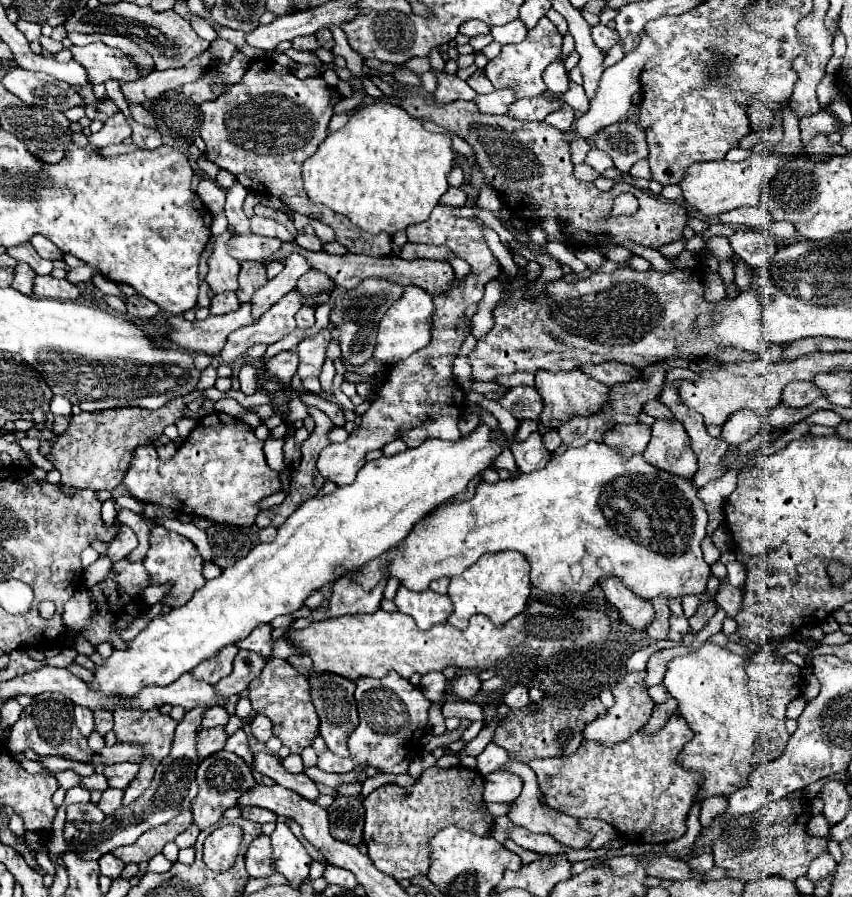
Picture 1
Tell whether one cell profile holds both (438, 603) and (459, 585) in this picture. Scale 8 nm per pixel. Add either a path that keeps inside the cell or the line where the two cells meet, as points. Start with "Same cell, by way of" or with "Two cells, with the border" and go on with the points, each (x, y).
Two cells, with the border (447, 593), (450, 597), (451, 603), (453, 604), (453, 610), (451, 616), (448, 618), (448, 621)

